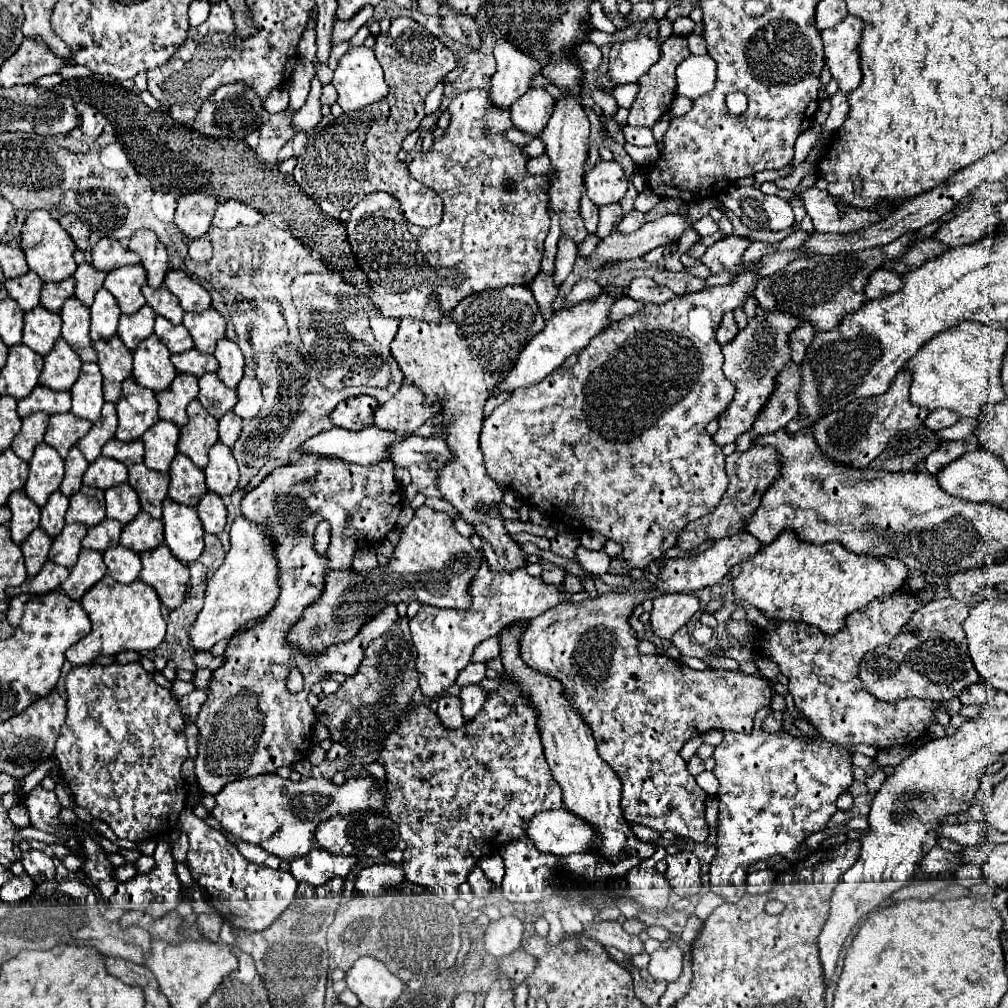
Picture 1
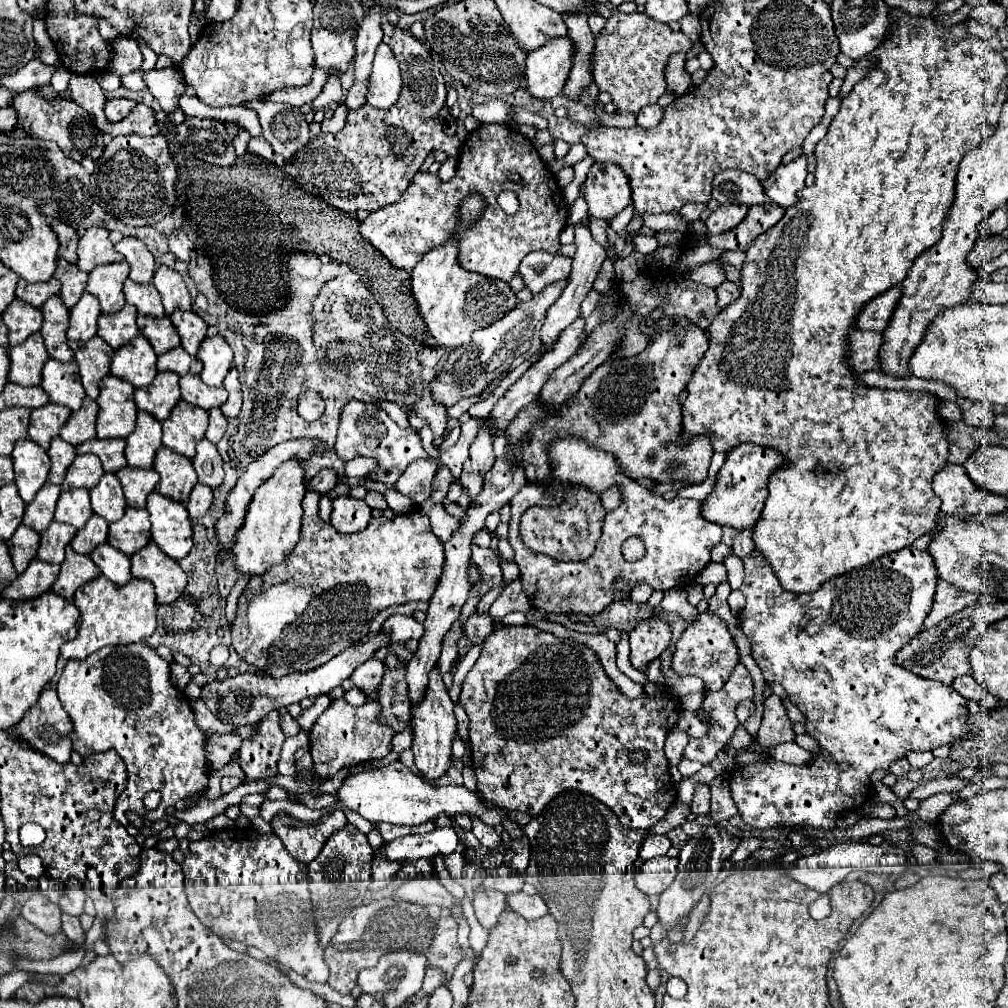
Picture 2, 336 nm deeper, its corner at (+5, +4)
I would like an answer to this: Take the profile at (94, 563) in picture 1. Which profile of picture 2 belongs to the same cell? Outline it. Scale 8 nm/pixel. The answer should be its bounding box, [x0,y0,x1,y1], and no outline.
[52,547,100,599]

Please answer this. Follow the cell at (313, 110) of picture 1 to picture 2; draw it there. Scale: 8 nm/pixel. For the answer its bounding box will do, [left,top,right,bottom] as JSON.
[244,101,310,159]

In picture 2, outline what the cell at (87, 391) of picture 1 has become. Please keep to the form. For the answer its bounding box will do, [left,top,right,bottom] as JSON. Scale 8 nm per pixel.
[40,359,86,411]

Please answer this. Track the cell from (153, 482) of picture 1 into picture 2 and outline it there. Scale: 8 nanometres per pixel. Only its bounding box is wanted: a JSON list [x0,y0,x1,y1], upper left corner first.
[116,467,160,507]

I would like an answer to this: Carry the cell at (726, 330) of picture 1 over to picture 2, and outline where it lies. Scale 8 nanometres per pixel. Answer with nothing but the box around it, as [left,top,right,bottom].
[716,281,740,309]

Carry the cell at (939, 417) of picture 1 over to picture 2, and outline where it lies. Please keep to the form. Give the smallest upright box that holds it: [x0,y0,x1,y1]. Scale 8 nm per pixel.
[960,401,994,429]

